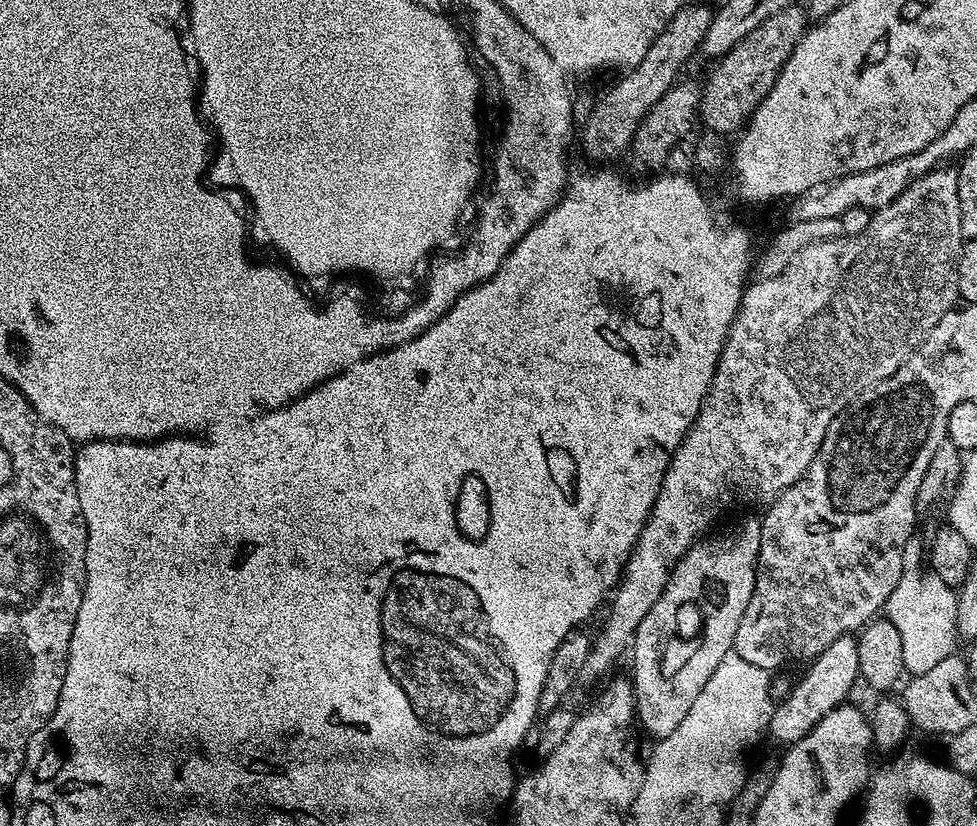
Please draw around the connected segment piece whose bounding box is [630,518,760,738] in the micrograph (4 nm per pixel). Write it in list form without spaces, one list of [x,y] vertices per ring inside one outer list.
[[[754,518],[746,521],[736,533],[711,536],[693,544],[674,565],[660,597],[642,618],[636,638],[630,645],[630,683],[632,693],[636,695],[636,718],[639,727],[643,731],[645,728],[655,738],[669,736],[678,728],[690,706],[694,706],[694,698],[702,694],[702,686],[710,682],[710,674],[718,670],[718,662],[722,662],[722,658],[733,651],[732,643],[738,622],[742,622],[742,614],[746,614],[746,602],[750,602],[750,594],[754,594],[756,555],[760,549],[760,520]]]

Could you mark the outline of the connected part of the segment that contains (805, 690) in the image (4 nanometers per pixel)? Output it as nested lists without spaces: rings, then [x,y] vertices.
[[[850,634],[838,637],[826,650],[820,652],[816,657],[813,657],[813,660],[805,668],[807,669],[799,678],[798,682],[796,684],[794,682],[789,687],[785,696],[779,701],[781,703],[777,707],[776,705],[773,707],[766,724],[767,733],[771,734],[773,740],[780,743],[781,746],[787,746],[795,741],[800,741],[818,724],[822,717],[830,712],[830,710],[839,707],[840,704],[847,701],[847,695],[855,680],[859,679],[860,676],[855,637]]]

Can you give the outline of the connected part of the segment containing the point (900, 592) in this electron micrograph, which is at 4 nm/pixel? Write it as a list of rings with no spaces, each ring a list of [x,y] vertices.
[[[905,574],[898,582],[894,594],[890,594],[886,605],[886,618],[898,628],[902,636],[902,658],[905,673],[917,676],[934,670],[942,658],[953,651],[952,642],[957,639],[956,597],[957,593],[949,584],[937,576],[929,575],[920,584],[921,592],[912,588],[911,575]]]

